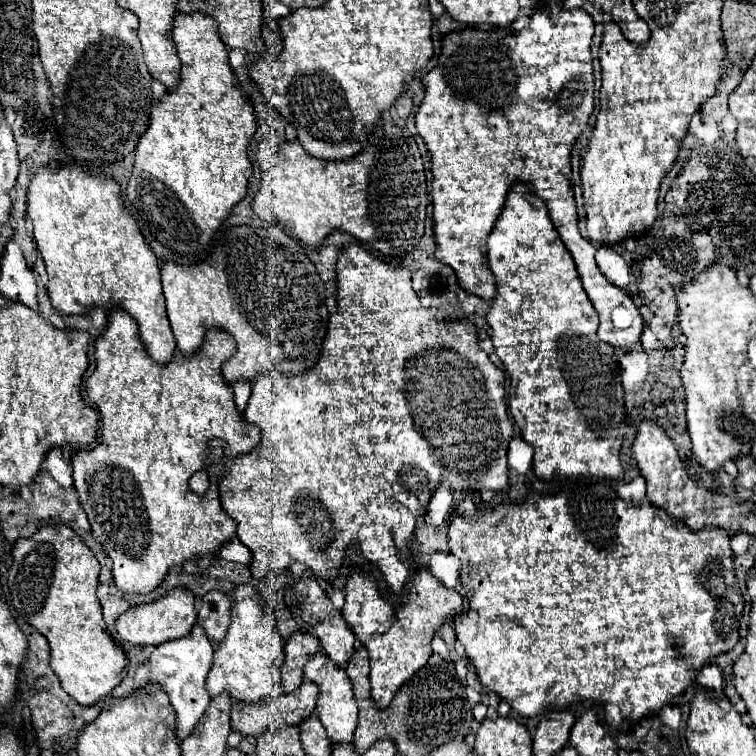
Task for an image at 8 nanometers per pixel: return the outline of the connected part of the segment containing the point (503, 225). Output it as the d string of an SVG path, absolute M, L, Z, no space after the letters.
M516 184L510 190L510 194L506 198L506 204L502 208L502 214L496 220L494 230L488 236L488 264L490 264L490 270L496 276L496 288L498 288L496 298L490 304L490 310L488 310L488 324L492 328L492 342L494 342L496 354L502 360L506 372L510 374L510 398L508 398L510 412L512 412L512 418L522 432L522 438L534 448L532 468L534 468L534 474L538 478L542 478L542 480L564 478L566 480L566 478L572 478L572 476L596 476L596 478L620 480L620 478L624 478L624 468L620 464L620 446L622 446L624 434L628 432L628 424L626 424L624 390L620 386L620 368L618 368L618 362L616 362L616 354L614 354L614 348L610 344L600 342L598 336L596 336L598 312L594 310L592 302L588 300L588 296L582 288L580 276L576 272L576 264L574 264L570 252L566 250L566 246L560 240L560 236L558 236L558 232L556 232L556 228L554 228L554 224L548 216L546 204L536 194L530 194L530 190L526 190L526 188L528 188L526 184Z

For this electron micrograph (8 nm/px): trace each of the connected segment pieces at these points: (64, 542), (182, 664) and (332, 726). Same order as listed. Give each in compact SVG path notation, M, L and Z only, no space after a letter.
M64 524L40 528L32 538L20 538L12 548L14 564L8 572L8 588L12 594L12 606L24 620L34 626L50 644L50 666L60 678L64 692L74 698L80 706L94 706L102 696L110 694L122 678L128 664L128 658L120 646L106 632L102 620L102 608L96 598L100 564L94 558L92 550L82 542L82 538Z
M194 626L186 638L164 642L148 654L146 664L150 666L150 678L148 678L146 686L148 684L160 686L168 694L170 704L174 704L176 738L178 740L184 740L194 730L194 726L198 724L200 716L204 714L204 710L210 702L210 696L204 688L204 682L206 682L206 676L208 676L210 666L212 666L212 654L214 654L214 648L200 626Z
M318 652L316 656L312 656L306 666L304 666L304 678L314 682L320 688L318 694L318 706L316 706L316 716L320 718L320 722L326 728L328 738L334 744L350 744L352 742L352 734L356 728L356 720L358 720L358 708L354 702L354 694L352 694L352 684L344 672L342 666L336 666L332 660L328 660L328 656L324 652Z

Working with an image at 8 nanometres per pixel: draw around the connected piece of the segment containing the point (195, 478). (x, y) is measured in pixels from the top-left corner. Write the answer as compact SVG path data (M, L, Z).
M206 470L195 473L189 480L190 489L200 496L203 496L206 493L209 485L210 481Z

